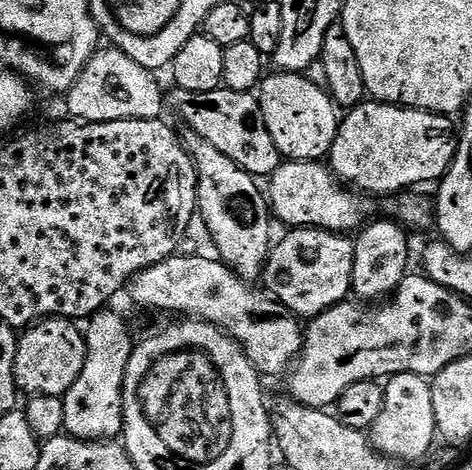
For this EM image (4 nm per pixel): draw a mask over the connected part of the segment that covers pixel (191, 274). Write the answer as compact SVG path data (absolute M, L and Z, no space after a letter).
M183 253L171 255L166 261L145 271L139 271L128 284L127 294L132 294L133 301L140 307L149 307L152 311L177 311L180 314L177 316L191 317L199 319L201 323L214 325L219 331L226 332L239 345L244 351L244 356L253 363L261 376L280 374L283 376L295 364L304 345L302 327L296 324L299 322L281 313L282 308L275 299L262 291L260 293L250 288L253 286L241 279L227 263L216 257L211 258L207 259L204 255L183 255Z

